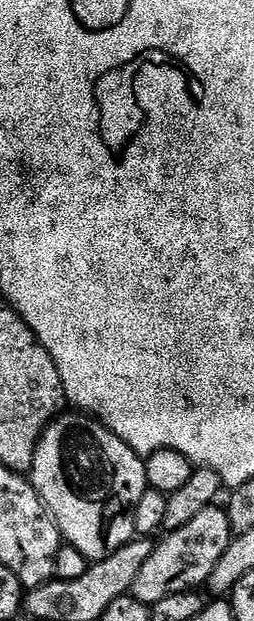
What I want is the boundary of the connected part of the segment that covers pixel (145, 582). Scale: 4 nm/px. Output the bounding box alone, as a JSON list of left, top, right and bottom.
[132,505,233,605]

